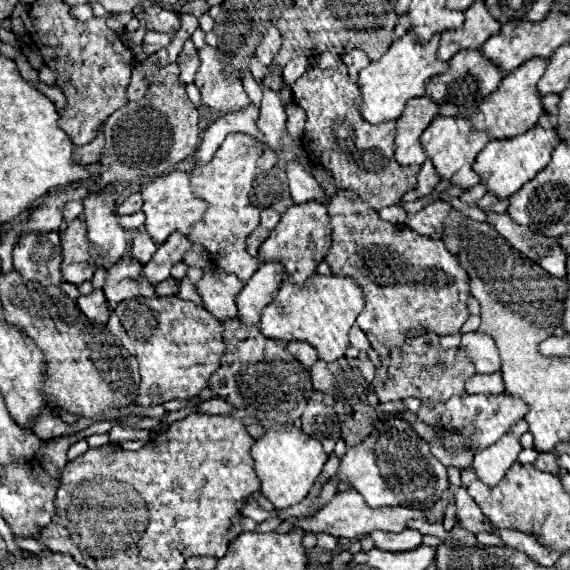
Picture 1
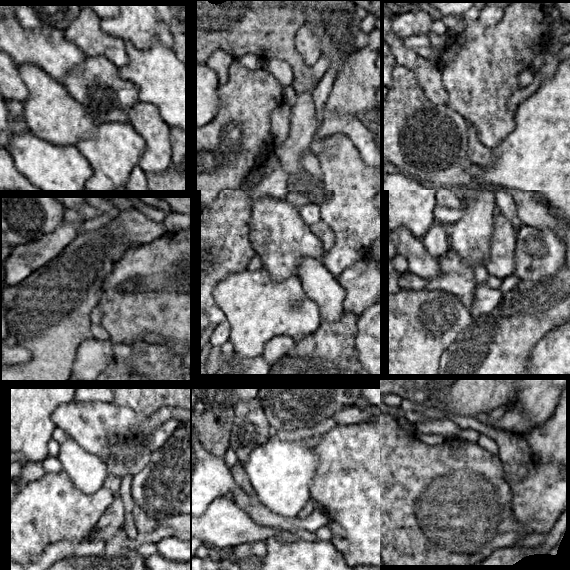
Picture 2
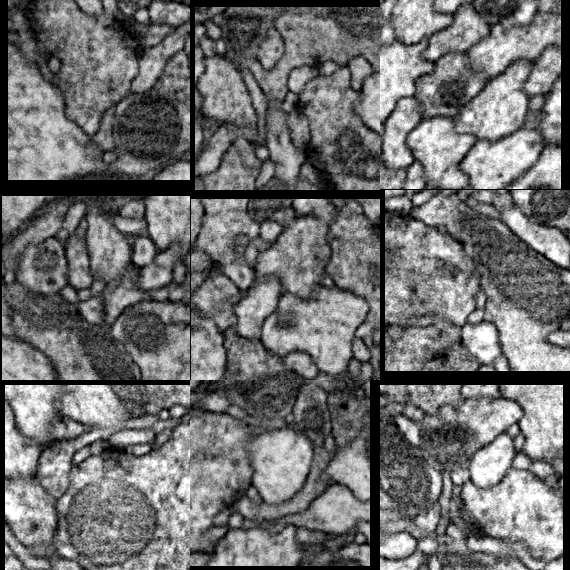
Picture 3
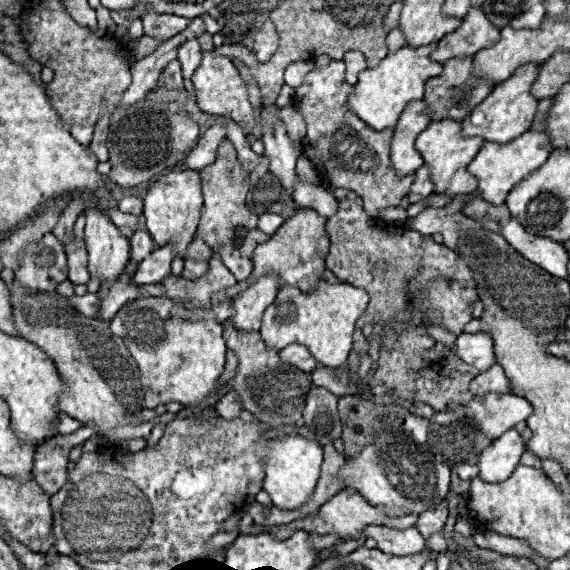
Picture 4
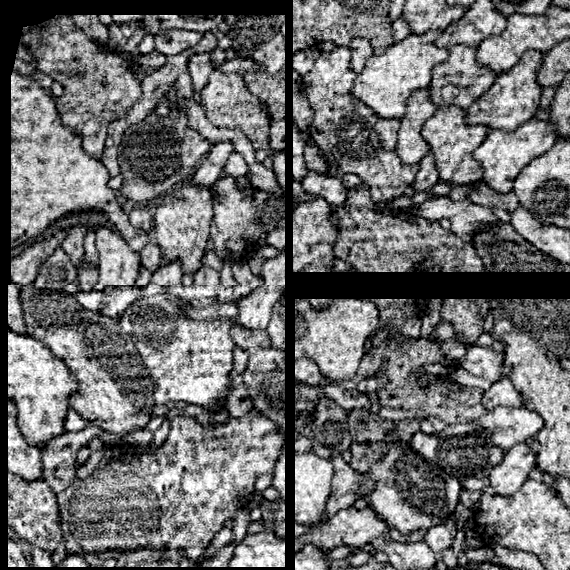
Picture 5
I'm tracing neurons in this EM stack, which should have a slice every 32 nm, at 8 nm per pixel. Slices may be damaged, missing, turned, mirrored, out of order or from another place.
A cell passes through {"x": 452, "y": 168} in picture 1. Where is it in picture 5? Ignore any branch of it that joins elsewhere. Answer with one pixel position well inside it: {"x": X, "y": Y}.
{"x": 451, "y": 141}

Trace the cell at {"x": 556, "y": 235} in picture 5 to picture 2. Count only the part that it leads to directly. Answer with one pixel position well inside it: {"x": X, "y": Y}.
{"x": 25, "y": 260}

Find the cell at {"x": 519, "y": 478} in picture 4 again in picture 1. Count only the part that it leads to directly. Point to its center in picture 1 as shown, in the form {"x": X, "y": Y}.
{"x": 532, "y": 501}

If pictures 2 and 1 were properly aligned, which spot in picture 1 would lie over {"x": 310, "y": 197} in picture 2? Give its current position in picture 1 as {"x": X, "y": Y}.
{"x": 269, "y": 203}

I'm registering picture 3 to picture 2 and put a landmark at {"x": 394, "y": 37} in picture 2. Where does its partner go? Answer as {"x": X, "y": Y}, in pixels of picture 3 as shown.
{"x": 185, "y": 25}

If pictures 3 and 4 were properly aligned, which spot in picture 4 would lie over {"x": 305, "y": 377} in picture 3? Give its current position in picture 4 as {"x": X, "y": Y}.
{"x": 304, "y": 368}

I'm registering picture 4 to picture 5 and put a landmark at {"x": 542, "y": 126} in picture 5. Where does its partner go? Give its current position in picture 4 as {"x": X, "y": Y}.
{"x": 535, "y": 140}

